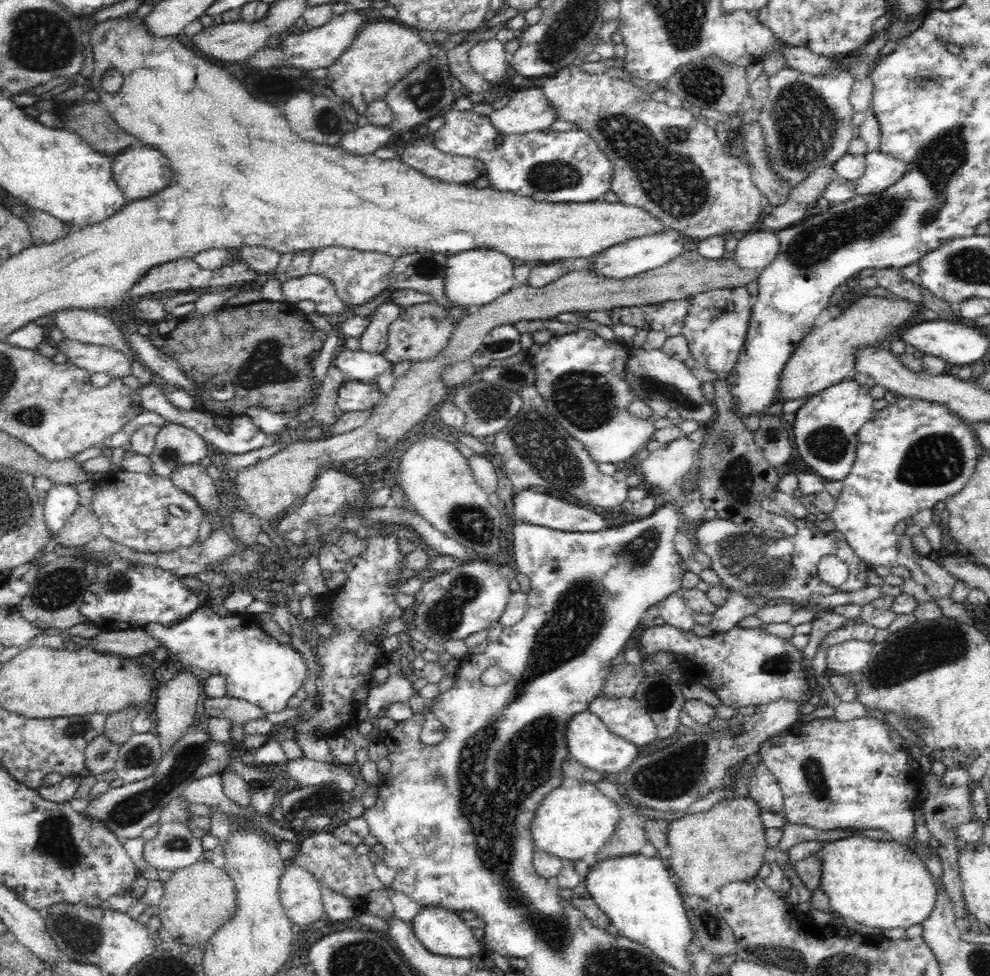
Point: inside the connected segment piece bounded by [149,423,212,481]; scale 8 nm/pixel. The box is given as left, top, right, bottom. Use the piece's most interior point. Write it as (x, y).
(175, 444)

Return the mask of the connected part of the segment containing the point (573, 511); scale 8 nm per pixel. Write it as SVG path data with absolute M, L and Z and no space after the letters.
M522 490L514 493L512 501L512 517L527 524L543 525L545 528L559 529L563 532L601 532L608 527L604 514L595 509L578 504L570 504L568 500L547 493Z

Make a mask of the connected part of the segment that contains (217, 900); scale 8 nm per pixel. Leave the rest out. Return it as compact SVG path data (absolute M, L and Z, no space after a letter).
M200 859L172 873L164 884L164 894L158 905L158 917L167 936L179 944L200 947L204 945L236 909L236 890L232 878L208 859Z

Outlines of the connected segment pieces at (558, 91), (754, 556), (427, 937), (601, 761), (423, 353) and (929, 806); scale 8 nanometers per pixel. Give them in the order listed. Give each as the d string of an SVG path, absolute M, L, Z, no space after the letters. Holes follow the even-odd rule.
M571 65L557 70L551 76L544 78L544 80L546 82L543 82L541 89L544 95L547 96L548 101L552 103L552 107L556 109L556 115L558 115L556 120L566 120L566 122L575 124L575 128L584 129L599 144L601 151L610 159L612 165L614 165L614 178L611 181L611 190L616 193L618 199L620 199L620 203L642 208L660 220L664 226L675 228L684 235L698 239L732 234L741 236L747 232L750 233L750 230L755 230L756 224L762 218L760 214L761 193L751 180L752 175L748 166L740 159L724 154L725 143L721 144L718 141L713 124L708 122L704 117L698 117L690 109L688 110L683 106L670 107L666 103L656 102L650 95L644 94L642 88L632 85L630 81L624 81L618 78L614 79L607 72L603 74L590 74L582 71L578 66Z
M717 516L712 520L702 521L696 528L696 542L702 552L710 557L710 568L716 572L721 582L750 598L766 597L802 606L814 595L826 596L866 587L866 576L872 566L852 551L842 532L835 530L824 534L815 526L814 521L802 518L795 521L798 534L784 538L778 531L748 528L744 524L740 526L739 522ZM828 555L837 556L848 565L849 575L840 586L830 586L820 578L817 566Z
M440 905L421 908L413 918L416 939L436 956L464 958L481 955L483 946L472 934L473 928L456 912Z
M590 711L580 712L579 715L576 715L568 724L566 733L569 756L574 757L586 768L598 770L598 772L608 772L608 774L622 772L632 764L632 760L637 757L637 754L641 755L639 746L613 733L599 716Z
M434 302L410 305L404 308L404 312L396 320L393 320L389 326L388 348L382 352L382 356L388 362L398 362L401 360L410 360L413 362L424 359L431 359L438 354L449 341L453 334L455 324L460 319L449 317L448 308Z
M932 772L924 777L924 782L925 786L928 788L928 794L925 801L922 803L923 816L930 834L939 840L937 852L942 861L944 887L946 887L946 893L948 893L950 901L952 901L956 919L958 921L966 920L968 918L968 912L967 908L965 908L961 884L958 881L956 831L954 830L956 830L960 824L966 824L966 822L974 820L974 813L970 802L973 784L946 787L946 785L942 783L940 776Z

